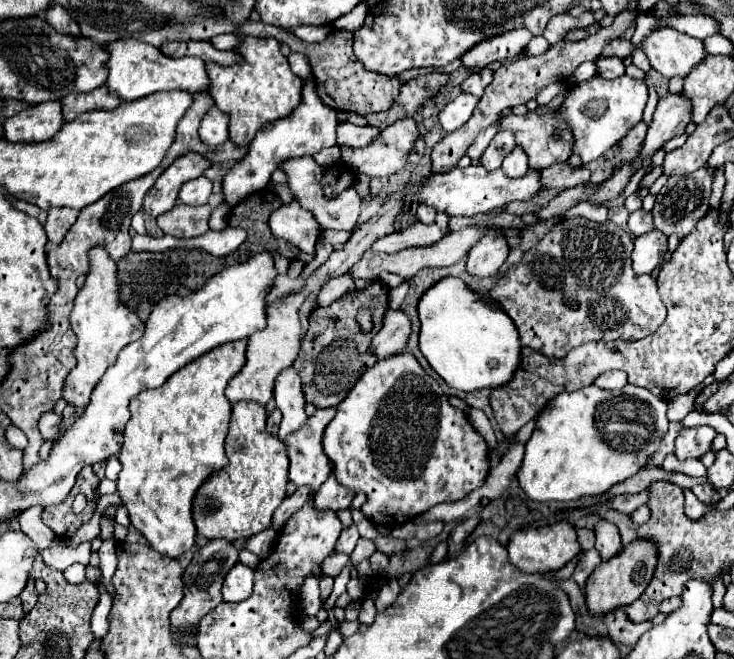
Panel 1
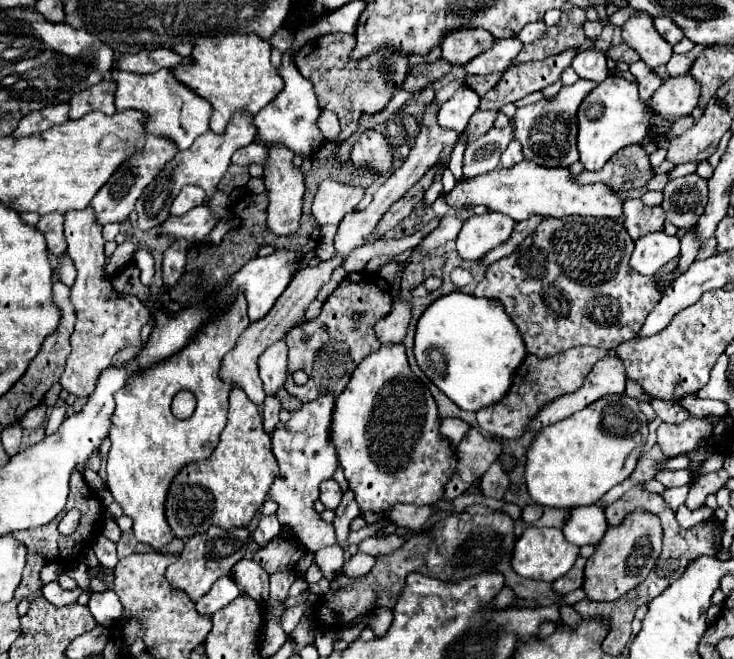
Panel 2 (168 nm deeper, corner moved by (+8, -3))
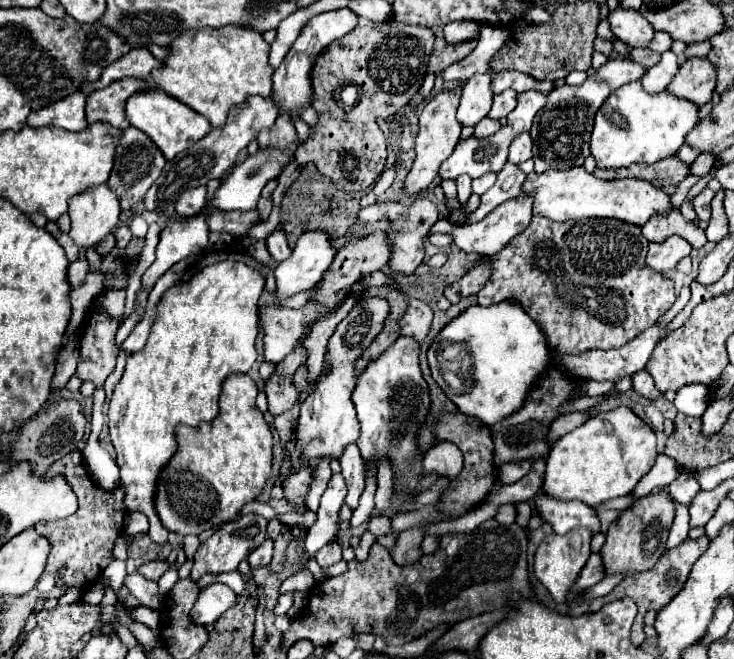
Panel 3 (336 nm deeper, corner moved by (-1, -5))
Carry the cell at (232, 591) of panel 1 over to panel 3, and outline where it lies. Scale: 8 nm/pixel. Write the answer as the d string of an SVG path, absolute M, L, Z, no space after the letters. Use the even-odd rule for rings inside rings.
M210 584L200 590L190 618L196 626L214 624L236 602L236 594L226 584Z

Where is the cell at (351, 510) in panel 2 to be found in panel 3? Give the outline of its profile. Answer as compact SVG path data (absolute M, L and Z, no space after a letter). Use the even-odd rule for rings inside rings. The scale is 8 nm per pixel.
M352 442L344 448L344 452L340 456L340 466L342 466L342 476L346 478L346 484L348 484L346 504L350 508L356 508L358 498L364 490L364 458L362 458L356 442Z

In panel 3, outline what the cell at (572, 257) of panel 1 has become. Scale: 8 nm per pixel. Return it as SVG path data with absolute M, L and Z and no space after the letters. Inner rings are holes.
M532 216L532 222L528 224L528 228L514 236L508 246L504 246L498 254L492 254L492 256L486 256L486 260L490 262L492 266L492 274L486 282L486 286L476 294L478 298L478 304L482 306L492 306L492 304L498 304L502 300L508 300L508 298L514 298L522 304L522 308L530 314L530 318L540 326L540 330L544 332L546 340L548 340L548 346L550 350L554 352L560 352L560 354L580 354L584 350L590 350L590 348L602 348L602 350L610 350L610 348L620 348L624 346L626 342L634 340L640 332L644 332L646 328L650 328L674 302L676 302L676 292L674 292L674 282L670 278L666 278L664 274L652 270L648 264L646 264L646 252L648 252L648 240L642 236L642 230L640 226L634 226L634 224L628 224L628 222L620 222L620 220L612 220L612 218L584 218L584 220L568 220L568 222L552 222L544 216Z

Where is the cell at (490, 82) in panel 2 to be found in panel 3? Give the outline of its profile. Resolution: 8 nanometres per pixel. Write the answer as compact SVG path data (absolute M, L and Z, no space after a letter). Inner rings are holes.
M500 70L500 72L492 74L492 88L494 88L494 94L500 94L506 88L512 88L516 92L540 90L540 92L548 94L554 88L554 84L544 82L544 80L536 80L530 74L524 74L518 70Z

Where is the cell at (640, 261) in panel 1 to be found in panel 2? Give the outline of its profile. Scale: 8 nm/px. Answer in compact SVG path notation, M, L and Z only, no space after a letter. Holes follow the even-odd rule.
M651 232L635 242L635 250L631 254L631 268L639 274L653 276L663 264L673 260L679 254L679 240L675 236L667 236L665 232Z

